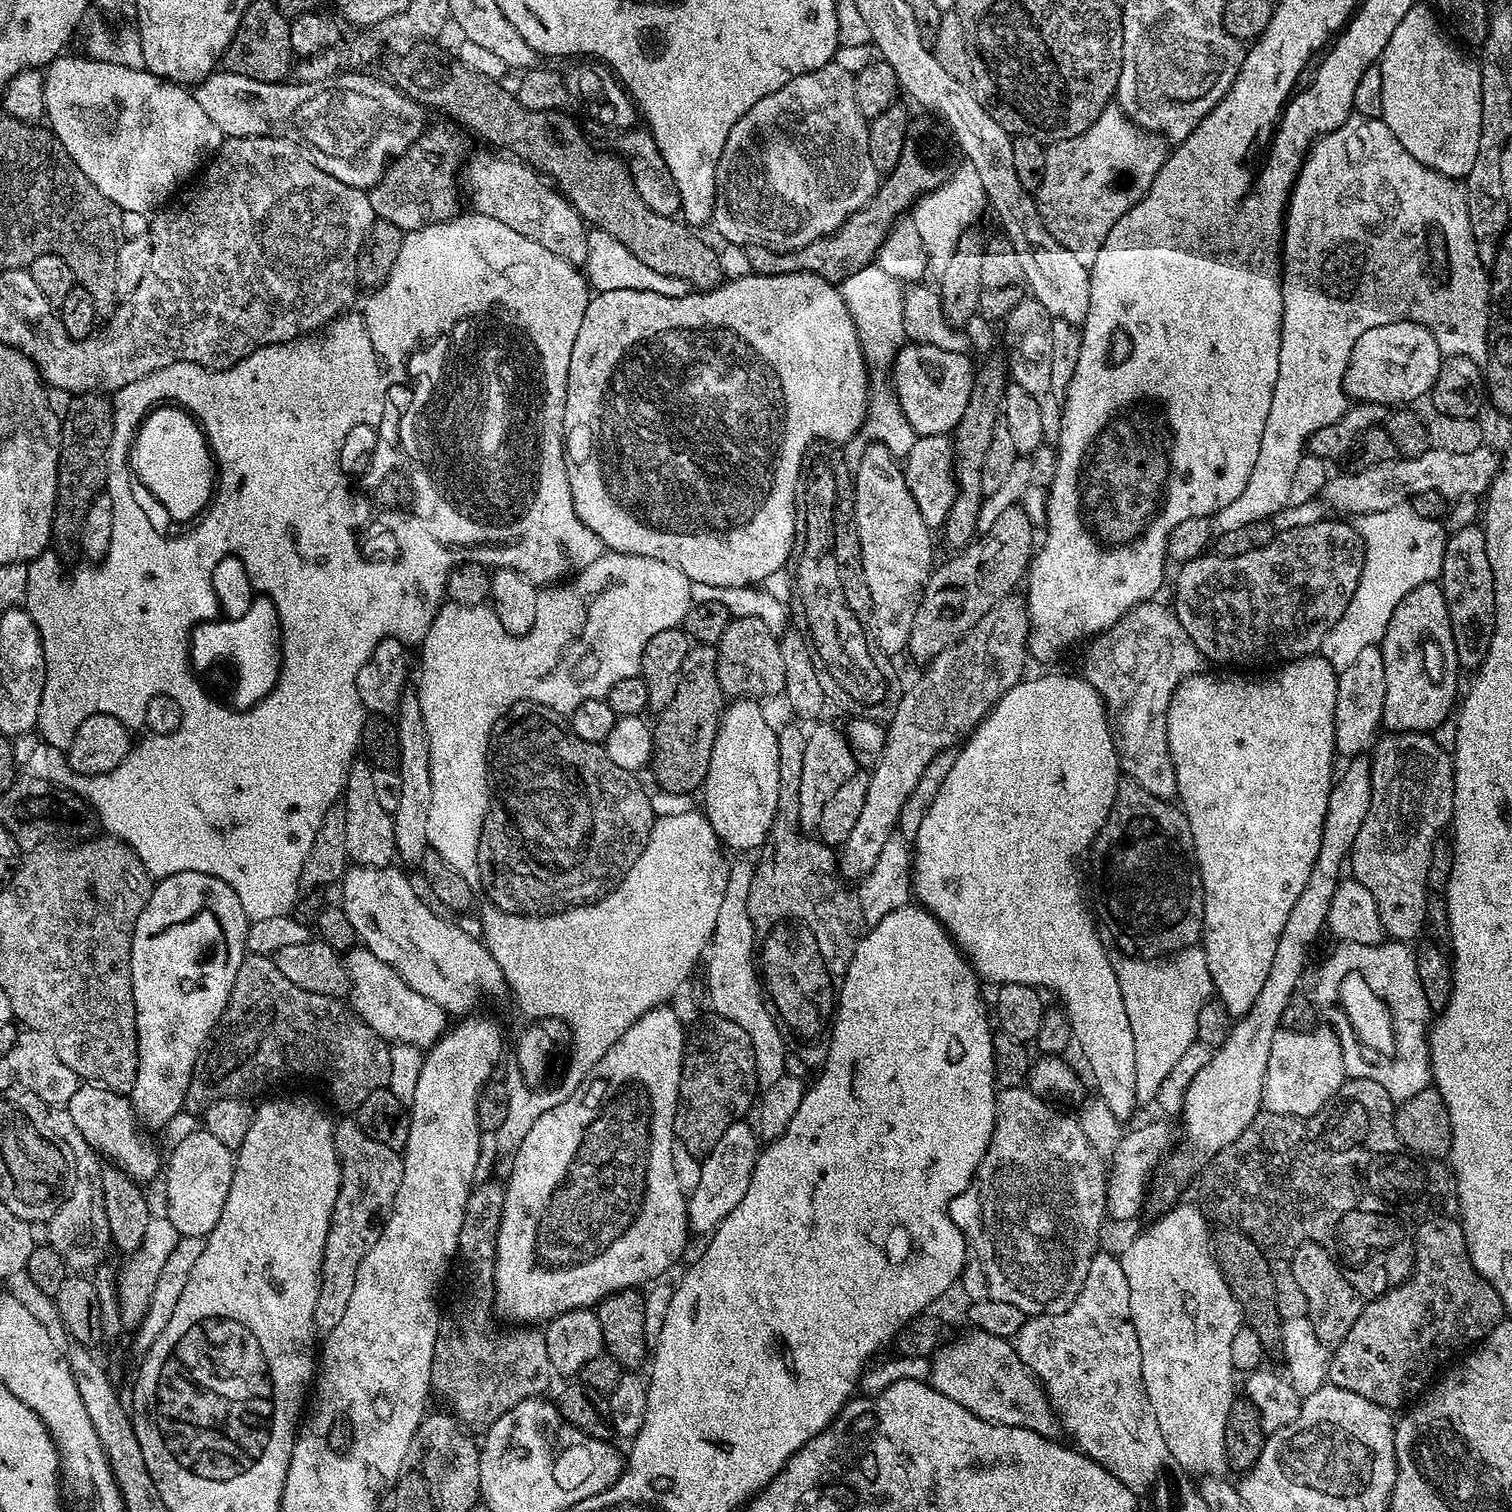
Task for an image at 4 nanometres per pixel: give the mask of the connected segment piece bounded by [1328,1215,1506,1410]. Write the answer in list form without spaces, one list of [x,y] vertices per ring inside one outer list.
[[[1435,1216],[1425,1219],[1416,1229],[1416,1262],[1411,1276],[1397,1288],[1365,1303],[1358,1322],[1354,1322],[1344,1341],[1335,1345],[1328,1362],[1328,1380],[1335,1388],[1362,1394],[1362,1398],[1389,1410],[1403,1409],[1409,1401],[1419,1397],[1455,1352],[1463,1353],[1469,1346],[1479,1345],[1506,1316],[1498,1290],[1478,1274],[1470,1258],[1459,1219]]]

